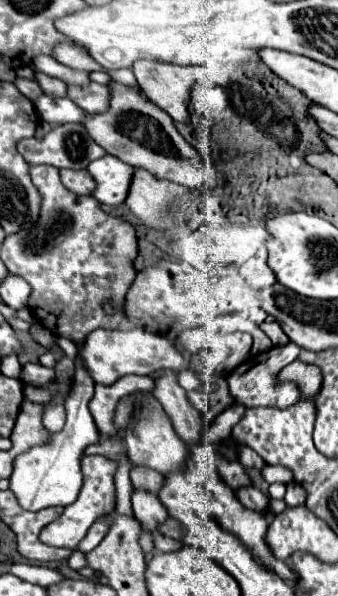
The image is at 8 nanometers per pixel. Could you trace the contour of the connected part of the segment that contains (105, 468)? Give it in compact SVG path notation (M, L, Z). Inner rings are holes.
M101 455L83 457L81 469L83 469L85 481L83 481L83 487L81 487L81 493L79 493L77 501L67 505L65 511L61 513L61 517L57 517L53 523L49 523L39 535L41 541L47 543L47 545L75 549L77 543L87 535L93 521L99 519L99 515L115 509L115 493L113 493L113 475L115 475L115 469L117 469L115 463L107 457L101 457Z

